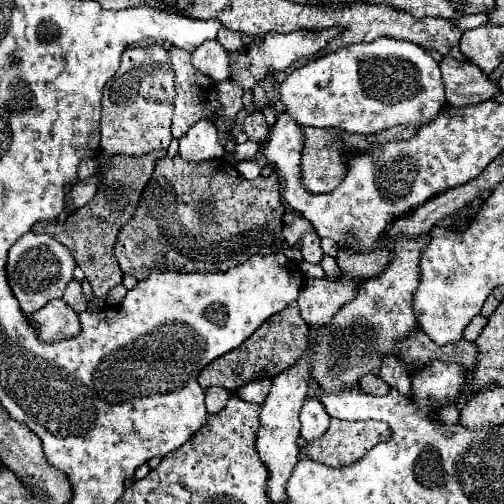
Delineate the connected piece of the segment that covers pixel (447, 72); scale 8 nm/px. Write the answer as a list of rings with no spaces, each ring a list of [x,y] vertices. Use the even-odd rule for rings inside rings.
[[[443,56],[441,60],[443,84],[447,102],[451,106],[471,106],[493,98],[499,92],[497,84],[491,84],[489,78],[471,62],[459,62],[451,56]]]

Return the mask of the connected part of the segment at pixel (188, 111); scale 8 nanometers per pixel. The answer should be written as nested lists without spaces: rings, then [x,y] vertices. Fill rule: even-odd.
[[[171,48],[169,50],[171,56],[171,64],[175,70],[175,90],[177,90],[177,98],[175,98],[175,112],[173,112],[173,136],[181,138],[197,120],[201,118],[209,118],[215,122],[215,126],[219,128],[219,132],[227,132],[229,128],[223,122],[221,116],[221,104],[217,98],[217,90],[215,90],[215,82],[209,76],[199,74],[193,66],[191,66],[191,54],[179,48]]]

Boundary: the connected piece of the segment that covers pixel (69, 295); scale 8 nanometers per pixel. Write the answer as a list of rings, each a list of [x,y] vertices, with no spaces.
[[[71,280],[65,294],[63,294],[63,300],[75,310],[75,312],[83,312],[87,308],[87,300],[83,296],[83,290],[81,290],[81,284],[77,280]]]

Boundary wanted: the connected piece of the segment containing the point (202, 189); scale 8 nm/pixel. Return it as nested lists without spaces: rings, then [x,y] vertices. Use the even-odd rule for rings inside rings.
[[[179,154],[173,158],[157,160],[155,172],[141,196],[133,220],[129,220],[115,244],[115,258],[123,274],[131,274],[137,280],[145,280],[149,270],[161,268],[171,272],[227,272],[233,266],[239,266],[253,254],[275,254],[277,248],[285,246],[281,234],[283,224],[277,214],[283,214],[285,206],[281,202],[281,178],[279,174],[259,176],[255,180],[245,180],[233,164],[225,158],[187,162]]]

